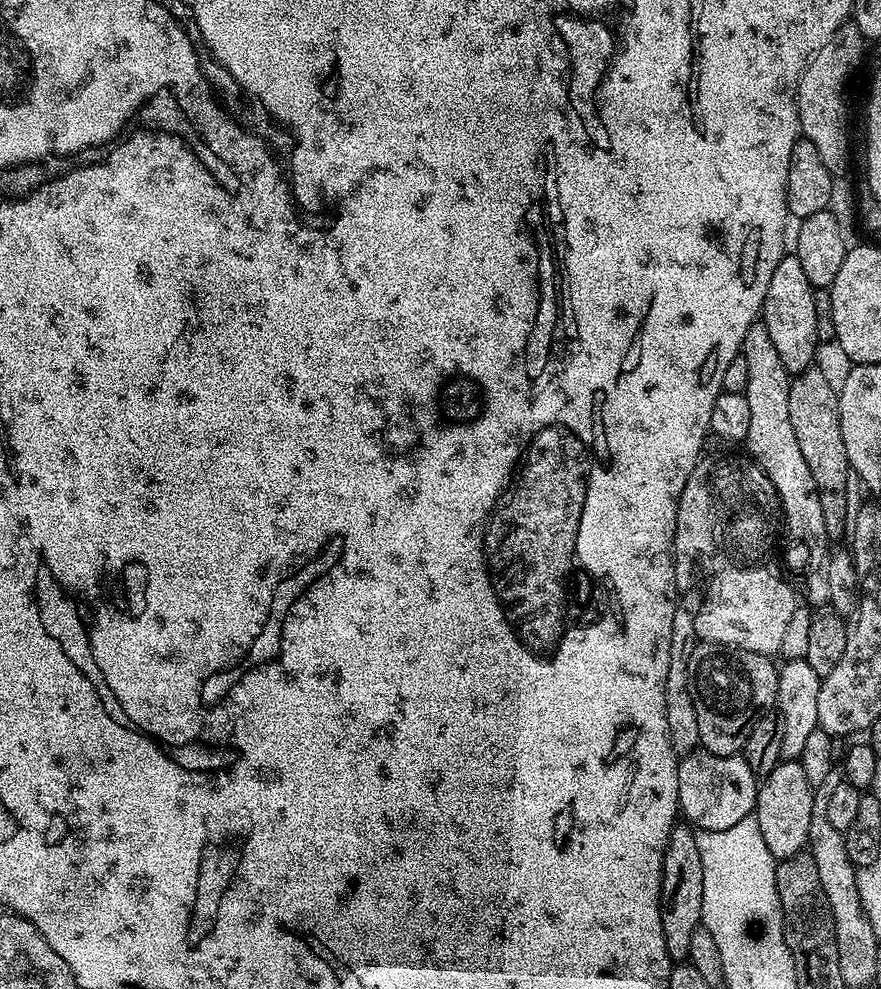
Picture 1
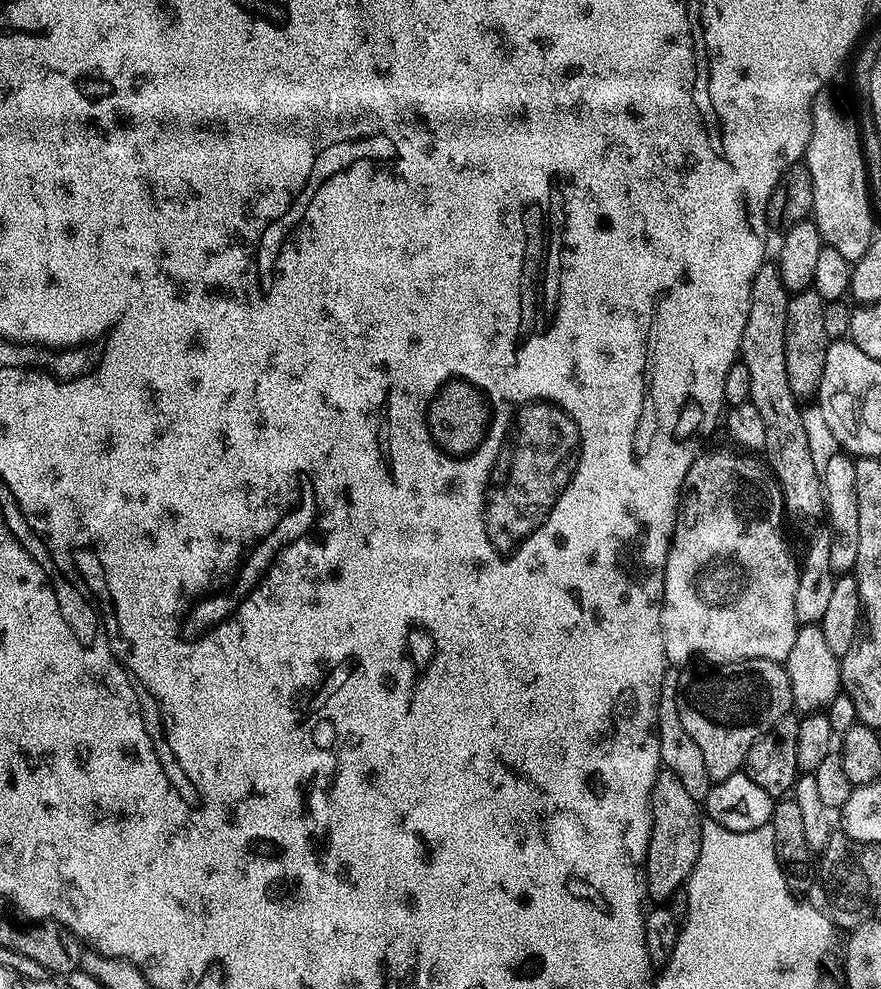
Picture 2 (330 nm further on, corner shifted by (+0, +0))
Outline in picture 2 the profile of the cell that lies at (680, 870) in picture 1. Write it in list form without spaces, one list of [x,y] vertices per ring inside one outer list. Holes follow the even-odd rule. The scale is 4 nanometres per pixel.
[[[661,767],[652,787],[652,829],[648,843],[648,857],[644,859],[646,896],[652,902],[668,902],[676,891],[687,885],[700,853],[700,825],[702,808],[682,786],[678,774]]]

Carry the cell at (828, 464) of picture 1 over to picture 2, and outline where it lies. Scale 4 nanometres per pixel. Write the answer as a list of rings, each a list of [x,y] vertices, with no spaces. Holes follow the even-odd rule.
[[[805,290],[789,295],[786,306],[786,382],[790,382],[790,390],[795,394],[797,401],[808,402],[820,391],[822,374],[826,370],[826,354],[830,337],[828,337],[828,316],[824,313],[826,301],[815,290]]]

